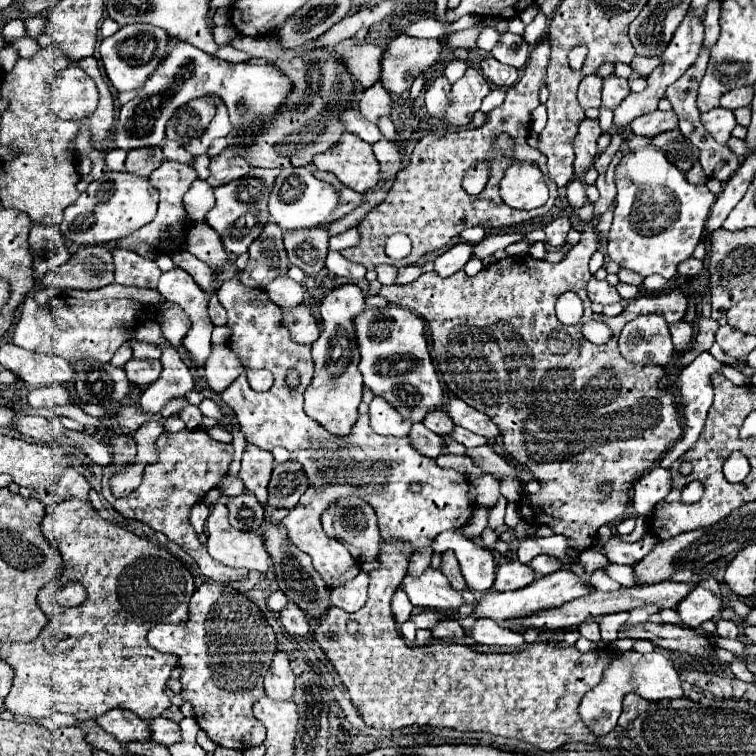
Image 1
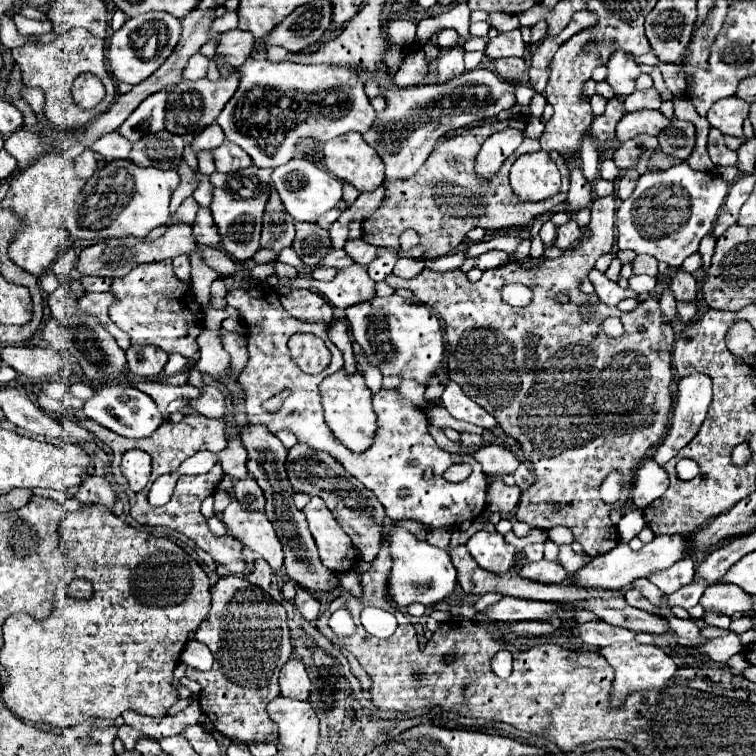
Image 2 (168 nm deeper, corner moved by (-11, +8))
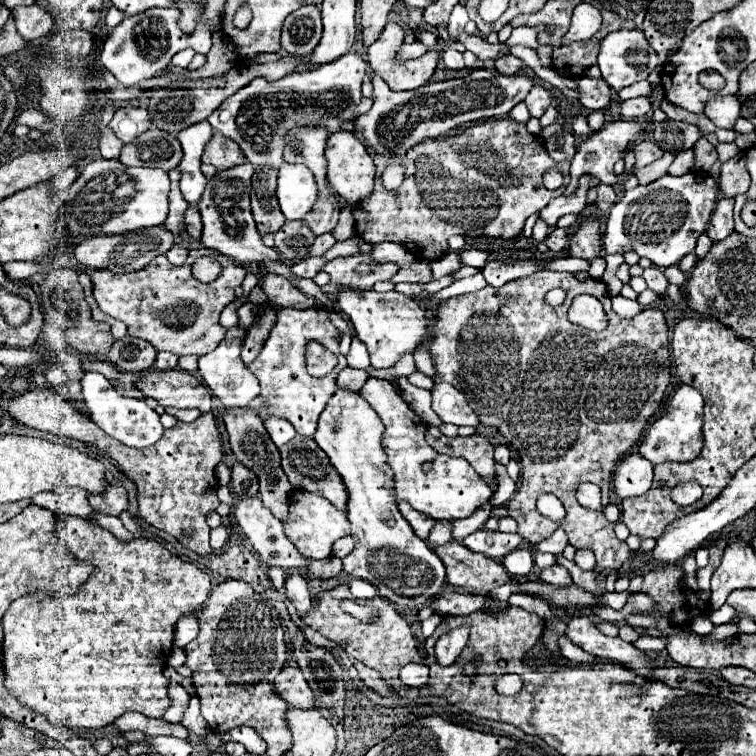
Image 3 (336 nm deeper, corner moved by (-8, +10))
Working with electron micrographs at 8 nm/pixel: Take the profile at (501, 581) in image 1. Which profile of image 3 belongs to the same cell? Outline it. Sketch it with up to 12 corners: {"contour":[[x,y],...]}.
{"contour":[[553,564],[539,572],[543,582],[569,586],[571,576],[567,568]]}

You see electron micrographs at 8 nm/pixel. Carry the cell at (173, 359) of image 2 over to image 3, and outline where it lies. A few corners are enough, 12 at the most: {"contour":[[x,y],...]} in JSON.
{"contour":[[159,352],[155,360],[157,370],[177,368],[179,356]]}

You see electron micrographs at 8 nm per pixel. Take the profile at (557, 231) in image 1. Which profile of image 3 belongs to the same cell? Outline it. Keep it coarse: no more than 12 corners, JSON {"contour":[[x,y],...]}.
{"contour":[[555,226],[545,238],[551,252],[567,246],[567,230]]}

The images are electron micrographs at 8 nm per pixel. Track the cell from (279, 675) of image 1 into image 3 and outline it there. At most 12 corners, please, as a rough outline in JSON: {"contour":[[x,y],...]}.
{"contour":[[295,666],[275,678],[277,694],[295,708],[313,708],[313,692]]}

